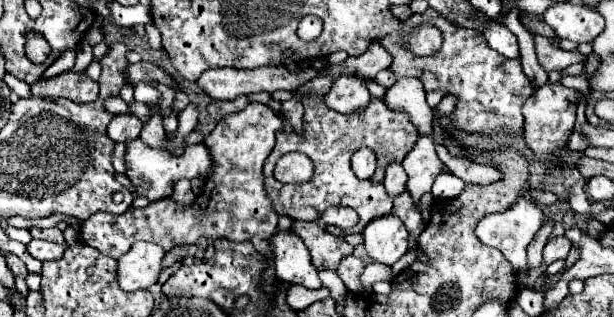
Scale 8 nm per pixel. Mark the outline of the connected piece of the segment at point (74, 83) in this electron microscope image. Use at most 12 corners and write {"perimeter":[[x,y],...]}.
{"perimeter":[[65,72],[33,84],[37,98],[67,98],[91,104],[99,84]]}

